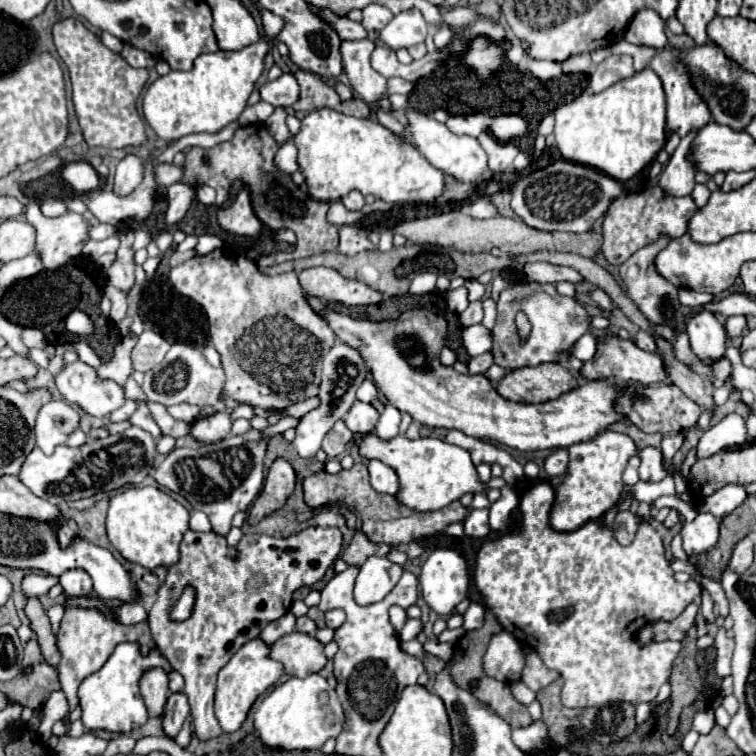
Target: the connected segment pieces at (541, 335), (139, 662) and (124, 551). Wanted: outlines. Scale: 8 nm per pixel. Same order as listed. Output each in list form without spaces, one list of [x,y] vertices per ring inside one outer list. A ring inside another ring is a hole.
[[[514,282],[510,284],[498,300],[498,320],[492,330],[494,346],[492,356],[494,362],[506,370],[516,370],[524,366],[536,366],[542,362],[560,362],[562,358],[568,358],[568,348],[574,346],[574,342],[588,330],[590,318],[580,302],[568,296],[560,296],[554,288],[554,284],[536,284],[536,282]],[[526,312],[532,324],[532,340],[520,340],[518,328],[516,328],[516,314]]]
[[[124,642],[118,644],[108,662],[88,676],[78,690],[80,696],[80,706],[82,706],[82,722],[88,730],[106,730],[106,732],[116,732],[116,734],[128,734],[136,728],[140,728],[148,720],[146,706],[142,702],[138,682],[142,674],[150,668],[162,668],[166,672],[172,672],[172,666],[168,660],[162,656],[162,652],[154,646],[146,656],[140,652],[138,642]]]
[[[132,486],[110,496],[106,530],[112,546],[132,564],[140,564],[150,570],[156,566],[172,566],[180,556],[178,546],[188,530],[188,510],[160,488]]]

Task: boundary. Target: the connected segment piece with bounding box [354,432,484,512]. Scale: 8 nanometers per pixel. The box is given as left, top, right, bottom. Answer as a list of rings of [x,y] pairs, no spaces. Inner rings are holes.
[[[374,432],[372,434],[354,434],[354,444],[360,450],[362,458],[368,460],[380,460],[388,464],[398,480],[400,480],[400,490],[396,494],[398,502],[412,508],[412,510],[440,510],[452,500],[458,500],[466,492],[484,492],[484,484],[478,480],[476,468],[464,452],[464,448],[448,444],[440,438],[416,438],[410,440],[402,434],[394,436],[392,440],[382,440]]]

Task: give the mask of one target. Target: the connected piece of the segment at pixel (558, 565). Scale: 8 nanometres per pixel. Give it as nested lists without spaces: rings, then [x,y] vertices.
[[[536,484],[522,496],[518,532],[486,540],[478,550],[474,568],[476,588],[504,630],[536,650],[548,668],[560,672],[564,678],[562,704],[566,708],[604,706],[612,700],[628,700],[632,704],[652,702],[660,686],[669,679],[674,658],[682,646],[669,640],[640,646],[634,636],[646,622],[674,620],[700,594],[700,586],[696,582],[680,584],[674,580],[662,540],[650,524],[640,524],[633,544],[628,546],[620,546],[612,532],[596,520],[574,532],[556,532],[548,524],[552,502],[554,490],[550,484]]]

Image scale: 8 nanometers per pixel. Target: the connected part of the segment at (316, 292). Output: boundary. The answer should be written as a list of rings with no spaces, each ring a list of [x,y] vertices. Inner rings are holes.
[[[308,268],[298,274],[300,286],[306,294],[322,298],[326,302],[340,302],[346,306],[362,306],[362,304],[378,304],[382,294],[372,290],[370,286],[344,278],[334,268]]]

